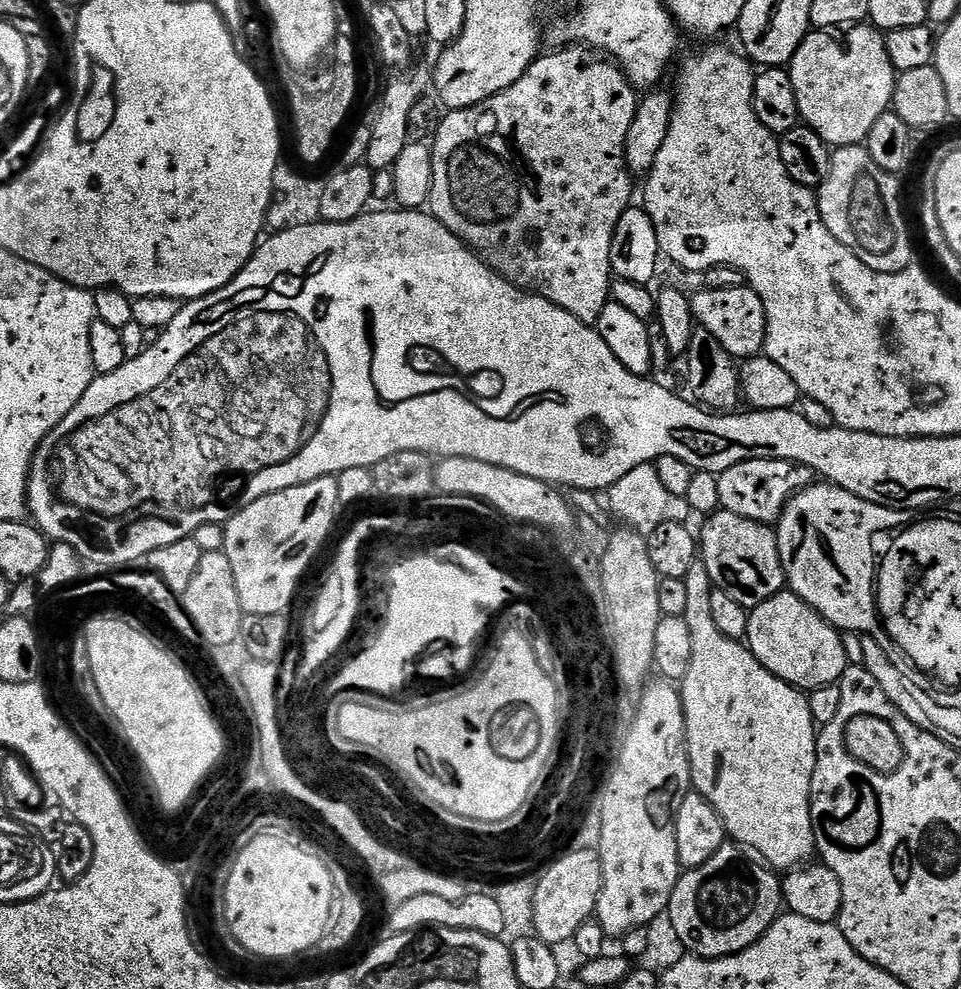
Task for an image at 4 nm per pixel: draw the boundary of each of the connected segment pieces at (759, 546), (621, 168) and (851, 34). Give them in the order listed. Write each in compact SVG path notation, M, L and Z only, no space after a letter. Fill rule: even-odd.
M723 510L716 513L698 532L698 560L712 579L715 591L730 594L734 602L746 609L757 608L766 598L785 591L786 581L778 554L776 533L769 525L742 518Z
M564 46L560 52L549 56L537 55L526 74L506 90L494 94L490 99L475 104L472 108L457 108L449 111L437 126L432 150L432 189L428 195L431 215L445 224L459 240L463 240L488 267L492 268L506 282L521 288L526 294L546 298L554 306L574 314L589 326L595 325L602 310L610 302L614 277L610 266L610 246L614 242L614 230L618 218L633 203L632 183L634 177L624 161L626 134L630 134L630 122L638 107L637 91L629 84L620 70L620 65L595 48L587 46Z
M849 27L843 33L844 40L835 40L832 36L835 35L824 30L813 31L804 37L792 59L790 75L798 98L800 119L829 146L864 144L870 134L870 126L874 126L874 122L878 122L878 118L882 118L882 114L892 107L898 73L890 62L884 36L875 27Z

